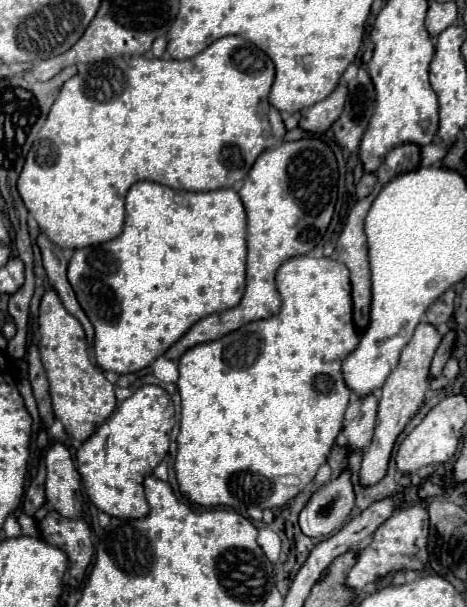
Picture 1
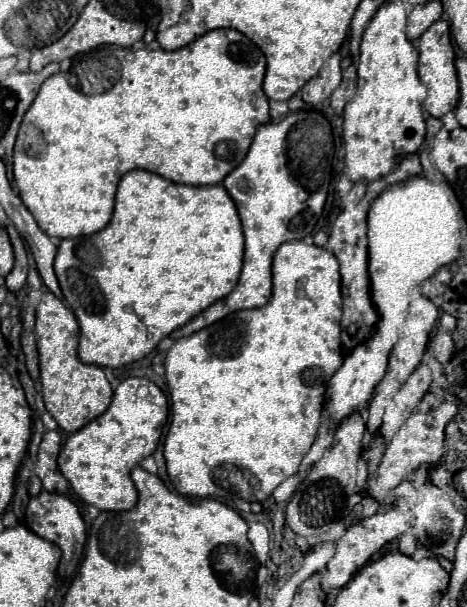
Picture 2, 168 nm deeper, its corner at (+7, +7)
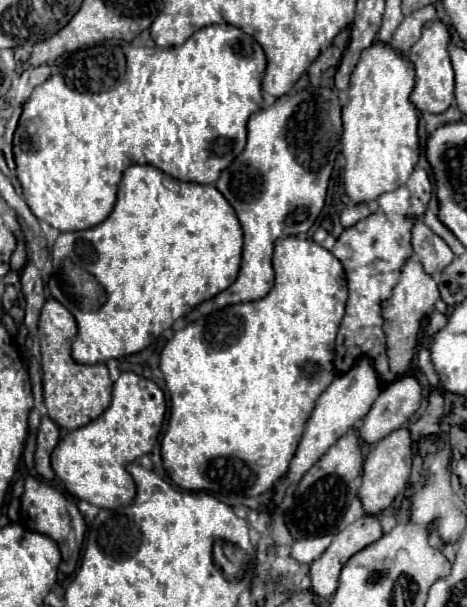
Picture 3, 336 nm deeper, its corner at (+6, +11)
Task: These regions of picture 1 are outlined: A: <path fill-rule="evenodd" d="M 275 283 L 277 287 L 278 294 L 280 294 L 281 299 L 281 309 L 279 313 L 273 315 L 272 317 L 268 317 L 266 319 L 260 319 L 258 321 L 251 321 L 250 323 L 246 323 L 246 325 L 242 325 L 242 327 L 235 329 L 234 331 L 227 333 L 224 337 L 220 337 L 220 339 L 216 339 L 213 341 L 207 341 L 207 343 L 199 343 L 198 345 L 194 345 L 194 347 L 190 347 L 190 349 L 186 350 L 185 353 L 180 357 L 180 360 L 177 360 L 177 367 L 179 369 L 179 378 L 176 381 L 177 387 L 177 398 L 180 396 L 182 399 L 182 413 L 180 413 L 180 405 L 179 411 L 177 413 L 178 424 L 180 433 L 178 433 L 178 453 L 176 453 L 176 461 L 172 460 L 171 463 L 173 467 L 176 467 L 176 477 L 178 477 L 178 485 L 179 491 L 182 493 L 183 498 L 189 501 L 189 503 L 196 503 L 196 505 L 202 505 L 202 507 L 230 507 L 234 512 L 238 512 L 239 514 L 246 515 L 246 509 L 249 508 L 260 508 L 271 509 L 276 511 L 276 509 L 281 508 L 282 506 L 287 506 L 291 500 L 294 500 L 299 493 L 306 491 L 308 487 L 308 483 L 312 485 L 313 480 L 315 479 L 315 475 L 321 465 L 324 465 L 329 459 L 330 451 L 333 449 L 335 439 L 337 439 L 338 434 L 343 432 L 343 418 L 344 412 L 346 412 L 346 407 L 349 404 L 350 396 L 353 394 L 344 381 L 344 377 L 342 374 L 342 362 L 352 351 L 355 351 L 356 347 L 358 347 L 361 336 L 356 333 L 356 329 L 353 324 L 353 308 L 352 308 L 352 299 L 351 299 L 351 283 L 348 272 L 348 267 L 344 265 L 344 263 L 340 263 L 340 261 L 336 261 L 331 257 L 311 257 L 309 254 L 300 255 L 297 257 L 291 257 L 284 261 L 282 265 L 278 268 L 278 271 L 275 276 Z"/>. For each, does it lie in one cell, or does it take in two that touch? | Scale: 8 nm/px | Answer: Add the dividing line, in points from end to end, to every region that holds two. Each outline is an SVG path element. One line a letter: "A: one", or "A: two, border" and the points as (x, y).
A: one

